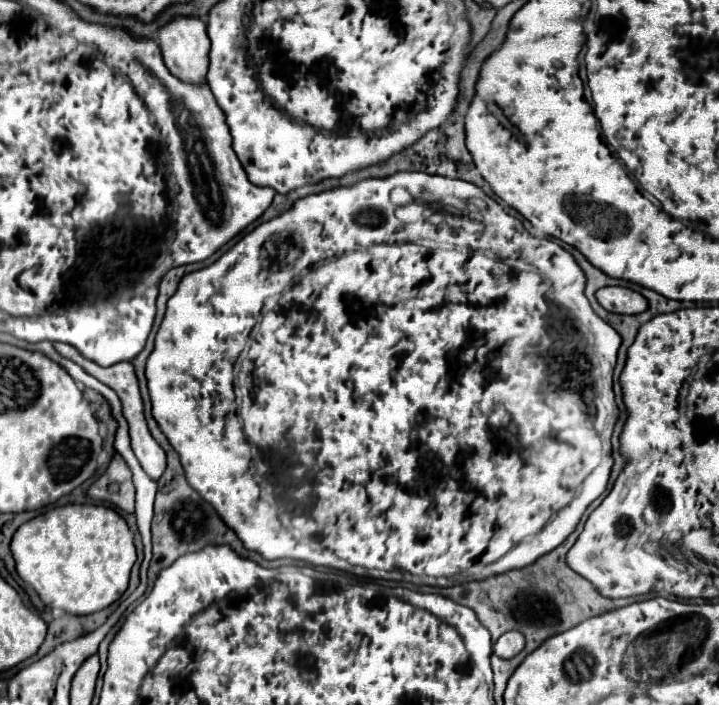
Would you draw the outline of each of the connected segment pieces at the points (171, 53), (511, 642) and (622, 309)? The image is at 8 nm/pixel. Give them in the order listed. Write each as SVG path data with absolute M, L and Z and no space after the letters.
M177 17L169 25L165 25L159 31L159 43L161 43L161 55L165 61L165 67L183 83L203 85L207 83L207 71L209 71L209 51L211 41L205 31L205 23L193 17Z
M509 631L497 639L497 643L493 645L493 653L501 659L511 659L523 647L525 647L525 637L519 631Z
M607 287L599 289L597 301L603 309L619 315L637 315L647 309L647 299L627 287Z

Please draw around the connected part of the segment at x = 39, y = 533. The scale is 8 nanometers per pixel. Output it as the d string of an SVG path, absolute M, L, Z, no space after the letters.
M63 505L49 509L35 519L23 523L11 541L11 553L19 577L33 585L47 607L63 609L71 615L91 615L115 603L127 589L131 567L137 559L133 535L125 519L105 505Z

